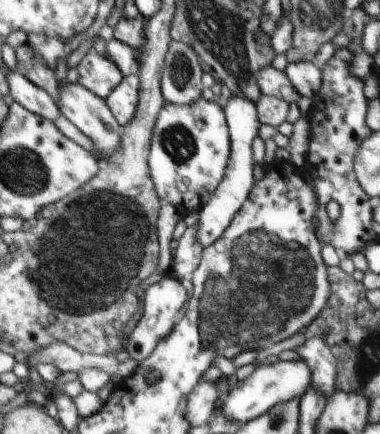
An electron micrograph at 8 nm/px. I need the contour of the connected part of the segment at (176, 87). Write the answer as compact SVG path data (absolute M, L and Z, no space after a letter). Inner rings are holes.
M171 39L161 72L161 93L165 102L190 104L201 97L202 73L196 51L182 41Z

